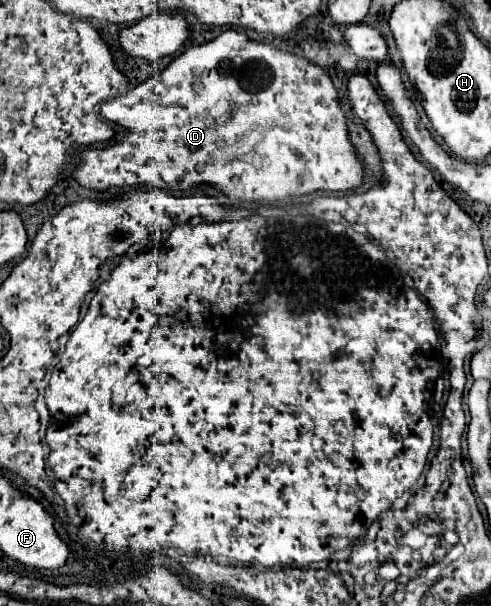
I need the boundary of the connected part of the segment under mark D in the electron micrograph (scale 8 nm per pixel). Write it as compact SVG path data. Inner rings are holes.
M228 29L222 35L218 35L216 39L204 43L204 45L196 45L186 49L178 59L174 59L162 73L158 73L156 77L150 77L148 81L140 83L138 87L134 87L132 91L128 91L126 95L114 97L112 101L106 101L100 105L100 113L102 117L106 117L108 121L120 125L123 129L123 135L118 143L110 145L108 149L86 149L82 153L82 165L72 173L72 177L82 183L88 189L96 189L96 191L104 191L108 187L124 187L124 185L152 185L156 189L165 189L167 191L176 191L176 189L190 189L192 185L198 183L210 183L214 187L218 187L222 193L226 193L232 199L238 201L280 201L286 197L296 197L296 195L306 195L306 193L314 193L314 191L348 191L354 189L362 183L362 165L354 153L354 147L348 139L348 131L346 131L346 115L340 107L338 101L338 93L328 77L328 73L324 69L320 69L318 65L296 57L292 53L284 53L278 51L270 45L264 43L256 43L250 41L244 33L236 31L236 29Z

